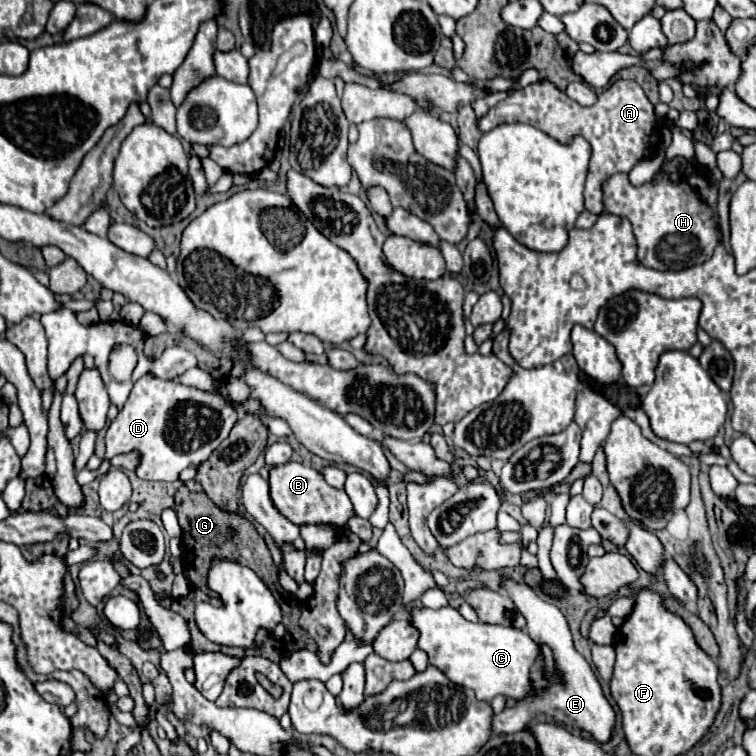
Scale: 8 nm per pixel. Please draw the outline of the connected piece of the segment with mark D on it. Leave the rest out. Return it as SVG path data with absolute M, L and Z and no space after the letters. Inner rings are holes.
M146 373L134 383L128 401L106 431L106 459L136 451L140 455L140 463L136 465L136 475L140 479L176 481L186 467L204 463L228 437L236 421L236 409L224 403L222 397L188 389L178 379L164 381ZM174 409L176 417L172 417Z

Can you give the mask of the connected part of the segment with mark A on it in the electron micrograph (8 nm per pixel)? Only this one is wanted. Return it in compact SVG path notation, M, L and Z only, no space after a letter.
M540 79L528 87L512 93L498 105L494 105L488 111L488 115L478 121L478 127L482 129L482 133L486 133L486 131L494 129L496 125L516 123L516 121L534 125L564 145L572 143L572 139L576 135L584 137L590 143L592 157L590 157L590 171L588 171L588 179L586 179L584 199L586 199L586 211L590 211L594 215L604 213L604 199L602 199L604 197L604 191L602 191L604 181L616 173L628 173L636 163L650 159L654 155L654 151L658 147L662 147L660 127L670 129L670 123L658 121L658 117L654 113L654 105L644 95L642 87L638 83L626 81L626 79L614 81L598 97L598 101L590 107L578 105L564 91L560 91L552 81Z

